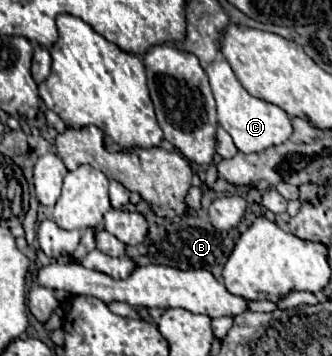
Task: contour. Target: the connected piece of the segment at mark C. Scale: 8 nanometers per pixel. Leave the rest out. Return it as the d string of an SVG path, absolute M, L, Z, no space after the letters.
M212 62L206 68L206 74L210 78L210 86L212 86L212 94L216 98L216 110L218 110L218 124L232 136L236 148L244 154L260 154L262 150L270 148L270 146L278 146L282 142L288 140L288 136L294 132L292 128L292 120L290 116L264 100L258 100L254 96L250 96L244 86L238 82L236 74L232 72L228 62Z

